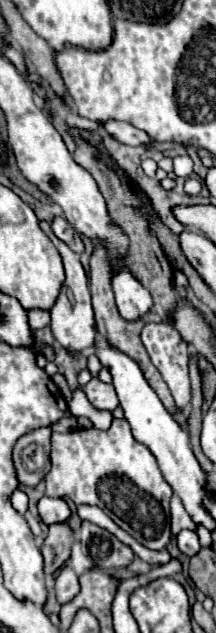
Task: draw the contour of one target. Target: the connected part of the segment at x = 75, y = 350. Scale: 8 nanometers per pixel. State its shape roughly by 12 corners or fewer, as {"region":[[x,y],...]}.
{"region":[[48,222],[66,280],[52,306],[52,334],[76,356],[96,344],[88,276]]}

